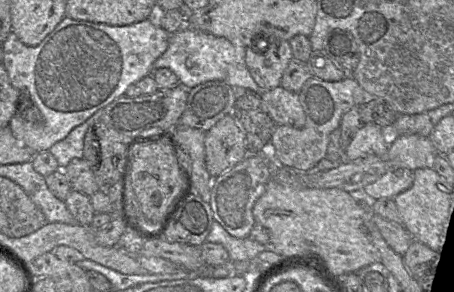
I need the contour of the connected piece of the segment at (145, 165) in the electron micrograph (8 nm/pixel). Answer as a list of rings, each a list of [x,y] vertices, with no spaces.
[[[166,139],[138,144],[132,148],[131,170],[125,187],[125,211],[131,222],[141,231],[159,231],[184,189],[182,173]]]

